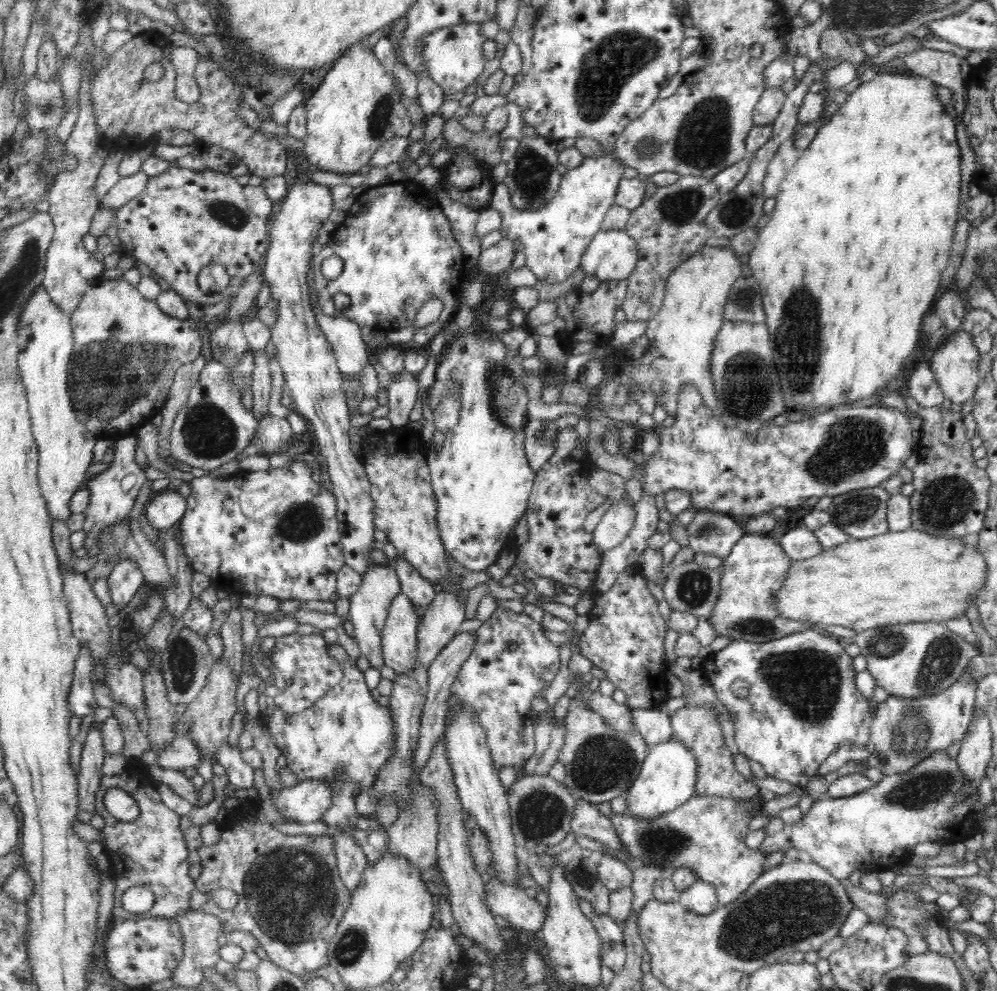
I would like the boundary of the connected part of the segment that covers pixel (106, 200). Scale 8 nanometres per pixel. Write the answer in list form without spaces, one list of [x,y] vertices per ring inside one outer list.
[[[136,172],[131,176],[121,177],[112,190],[103,196],[101,207],[114,210],[120,209],[130,202],[131,198],[144,192],[150,178],[144,172]]]

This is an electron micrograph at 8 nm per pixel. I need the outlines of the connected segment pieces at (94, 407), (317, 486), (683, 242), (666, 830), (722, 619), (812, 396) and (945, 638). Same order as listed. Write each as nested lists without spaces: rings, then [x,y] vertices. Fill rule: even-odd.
[[[102,280],[102,282],[90,288],[87,294],[84,294],[78,308],[71,314],[71,327],[74,339],[73,353],[70,357],[70,362],[67,370],[68,392],[72,399],[72,408],[79,420],[86,429],[96,436],[96,438],[110,439],[116,441],[124,436],[135,436],[138,430],[148,423],[154,415],[161,412],[164,403],[167,401],[171,386],[173,385],[174,377],[177,370],[186,363],[191,363],[198,358],[202,348],[201,330],[206,329],[206,322],[199,318],[179,319],[168,316],[159,306],[156,300],[146,299],[138,292],[138,289],[126,280]]]
[[[307,456],[296,457],[295,460],[283,467],[269,468],[267,471],[248,472],[240,470],[222,479],[212,478],[210,475],[194,477],[191,481],[191,493],[187,498],[186,512],[180,520],[180,545],[184,555],[198,572],[210,578],[211,585],[229,595],[256,594],[259,596],[272,596],[279,600],[299,600],[302,604],[308,600],[329,600],[337,589],[337,574],[345,565],[344,551],[340,542],[339,524],[337,521],[337,500],[334,495],[324,489],[320,482],[312,479],[312,461]]]
[[[681,176],[678,182],[658,187],[658,192],[631,212],[625,231],[636,243],[638,262],[629,274],[628,292],[621,306],[626,320],[649,321],[662,308],[666,284],[672,271],[704,246],[710,237],[706,218],[720,204],[722,194],[714,180]]]
[[[759,794],[751,799],[724,798],[712,795],[694,795],[674,810],[653,819],[638,819],[626,813],[614,813],[610,801],[597,803],[598,809],[606,815],[616,829],[617,837],[627,850],[631,859],[637,859],[642,865],[661,866],[669,872],[676,868],[689,868],[697,874],[699,880],[714,885],[720,906],[728,905],[748,890],[748,887],[763,873],[766,855],[760,849],[746,847],[744,838],[748,836],[748,824],[754,812],[760,807]]]
[[[745,534],[736,544],[734,544],[730,554],[724,558],[720,571],[720,596],[716,600],[716,606],[712,610],[712,617],[708,619],[709,623],[715,631],[717,637],[725,636],[731,638],[732,641],[738,642],[772,642],[788,636],[790,634],[805,631],[810,626],[810,622],[801,622],[800,620],[787,620],[783,616],[776,613],[776,605],[774,598],[776,592],[782,588],[788,568],[792,566],[793,560],[790,559],[788,553],[782,549],[778,543],[777,536],[762,536],[762,534]]]
[[[878,72],[874,78],[866,80],[860,84],[850,95],[847,96],[844,104],[838,108],[838,112],[834,116],[830,116],[818,132],[816,137],[811,141],[808,149],[798,158],[796,165],[788,172],[786,178],[782,182],[778,194],[775,196],[776,206],[774,211],[770,214],[770,220],[766,222],[766,226],[759,230],[758,240],[754,244],[754,248],[749,252],[749,267],[752,269],[753,278],[759,281],[760,292],[764,298],[763,309],[766,310],[766,320],[769,330],[769,345],[771,346],[771,353],[773,354],[773,361],[775,369],[781,381],[781,393],[783,394],[785,404],[788,409],[798,409],[800,406],[803,408],[832,408],[834,409],[838,404],[846,404],[860,400],[876,394],[880,388],[887,387],[893,378],[895,378],[904,366],[904,360],[912,354],[912,350],[916,348],[918,340],[920,340],[920,328],[922,326],[922,319],[933,310],[934,302],[939,295],[940,282],[942,282],[942,274],[948,268],[948,258],[950,258],[950,248],[952,246],[952,238],[954,238],[954,229],[956,223],[959,221],[959,207],[960,204],[960,191],[961,191],[961,151],[959,148],[956,136],[956,123],[952,116],[948,116],[945,111],[945,106],[942,105],[938,99],[938,92],[935,89],[936,84],[926,77],[920,77],[914,74],[906,74],[905,72]]]
[[[946,621],[914,622],[870,628],[858,633],[854,639],[861,655],[868,661],[867,670],[874,677],[876,685],[883,688],[889,696],[902,699],[916,699],[944,693],[944,690],[950,688],[963,676],[972,660],[981,653],[978,644],[970,644],[962,639],[962,636],[951,632]]]

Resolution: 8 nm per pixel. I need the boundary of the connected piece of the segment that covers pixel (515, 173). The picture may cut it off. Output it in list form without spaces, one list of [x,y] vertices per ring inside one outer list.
[[[524,135],[518,145],[516,155],[507,162],[508,175],[502,183],[508,186],[511,195],[510,201],[517,210],[521,212],[522,210],[540,210],[556,197],[563,178],[557,170],[559,152],[558,145],[547,137],[529,138]]]

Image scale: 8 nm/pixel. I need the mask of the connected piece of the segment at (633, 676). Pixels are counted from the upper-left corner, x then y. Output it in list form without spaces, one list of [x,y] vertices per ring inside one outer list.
[[[627,566],[610,590],[597,594],[591,591],[593,608],[589,610],[588,628],[582,633],[580,653],[606,673],[616,689],[626,693],[625,705],[632,709],[659,709],[669,698],[665,686],[668,674],[663,659],[665,636],[669,622],[658,611],[658,601],[648,587],[646,578],[635,566]]]

